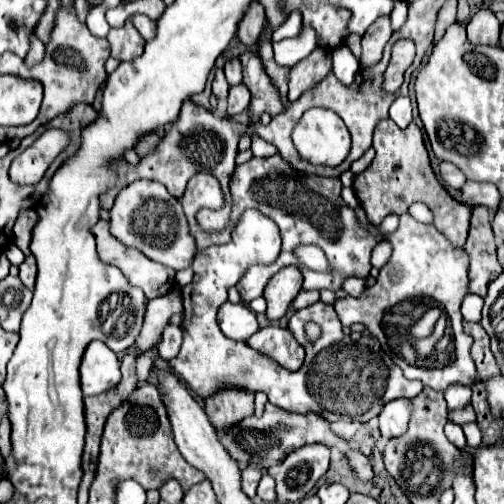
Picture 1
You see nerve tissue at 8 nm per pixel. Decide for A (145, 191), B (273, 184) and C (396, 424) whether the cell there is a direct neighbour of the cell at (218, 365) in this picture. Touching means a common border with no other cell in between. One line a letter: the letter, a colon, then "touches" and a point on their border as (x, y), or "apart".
A: touches (193, 258)
B: touches (231, 239)
C: touches (393, 399)

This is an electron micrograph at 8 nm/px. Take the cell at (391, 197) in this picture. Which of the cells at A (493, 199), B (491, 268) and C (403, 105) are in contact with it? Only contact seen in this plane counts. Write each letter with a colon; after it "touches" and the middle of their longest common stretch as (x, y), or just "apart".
A: touches (466, 204)
B: touches (468, 226)
C: touches (397, 125)

